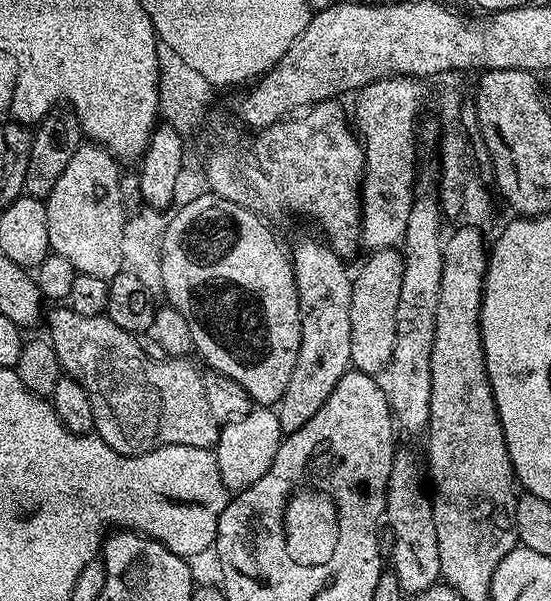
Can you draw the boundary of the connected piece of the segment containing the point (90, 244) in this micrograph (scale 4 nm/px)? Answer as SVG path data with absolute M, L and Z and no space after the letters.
M82 142L75 147L72 162L60 174L60 182L44 203L48 214L48 242L53 255L68 258L75 273L92 274L92 278L109 281L120 274L120 244L128 215L120 198L120 168L105 147Z

